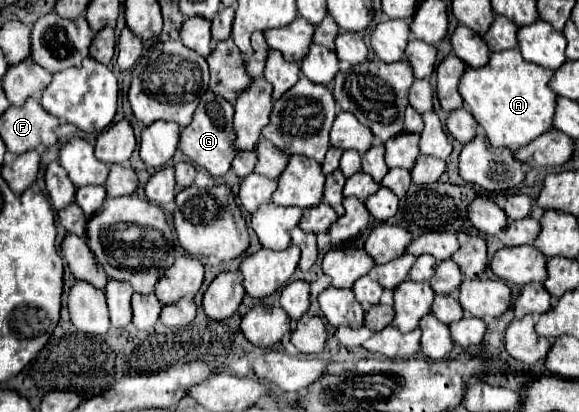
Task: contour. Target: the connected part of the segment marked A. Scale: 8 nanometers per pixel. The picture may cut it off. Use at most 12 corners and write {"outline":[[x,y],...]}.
{"outline":[[518,48],[464,70],[458,90],[490,144],[552,128],[552,70]]}

